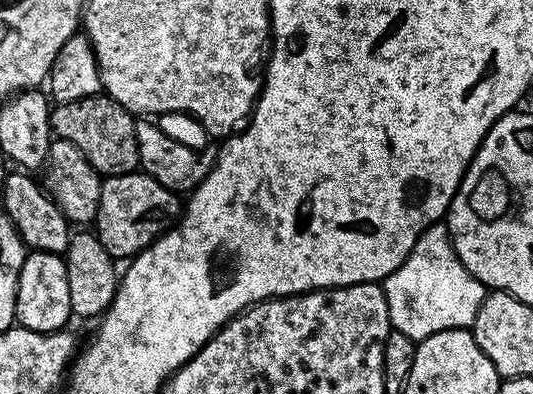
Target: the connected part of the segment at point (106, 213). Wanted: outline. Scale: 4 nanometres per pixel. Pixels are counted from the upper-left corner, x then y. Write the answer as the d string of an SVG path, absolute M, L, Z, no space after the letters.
M137 169L125 175L110 175L103 180L102 201L98 201L94 233L113 259L128 261L164 234L179 220L181 214L181 196L166 189L166 185L158 185L154 177Z

